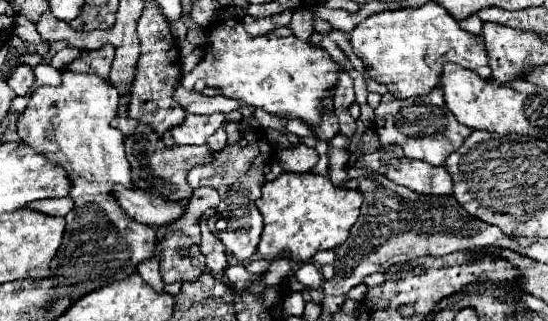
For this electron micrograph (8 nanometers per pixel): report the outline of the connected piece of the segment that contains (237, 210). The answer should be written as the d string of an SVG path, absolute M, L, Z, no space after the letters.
M247 132L235 146L225 146L221 152L217 152L215 162L205 166L195 166L187 176L187 182L191 188L211 186L219 192L221 204L217 206L217 210L219 214L227 216L225 220L227 230L217 232L217 238L227 246L227 250L239 262L249 260L255 254L259 244L259 236L263 230L263 216L259 214L255 200L261 196L261 186L265 182L263 170L271 156L273 156L273 148L269 146L269 142L257 132Z

